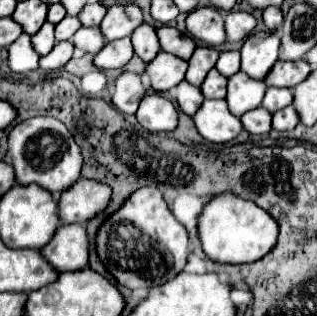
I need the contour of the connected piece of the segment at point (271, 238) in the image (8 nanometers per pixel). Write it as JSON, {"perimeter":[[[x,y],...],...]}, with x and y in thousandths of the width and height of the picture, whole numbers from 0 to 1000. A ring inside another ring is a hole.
{"perimeter":[[[735,611],[678,617],[628,680],[628,756],[640,769],[640,794],[691,832],[804,832],[868,782],[874,744],[880,712],[836,661]]]}

